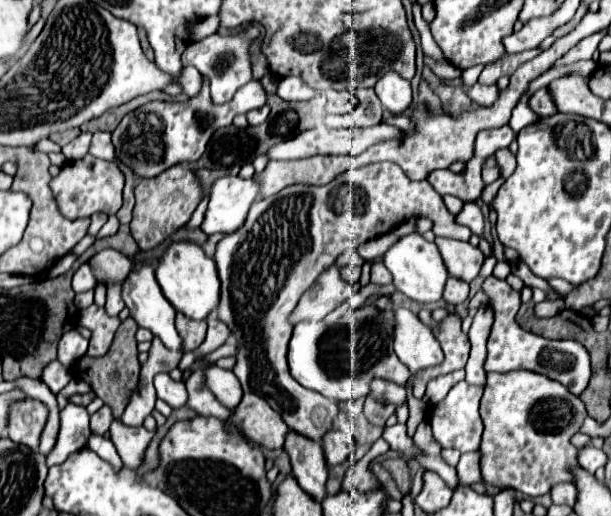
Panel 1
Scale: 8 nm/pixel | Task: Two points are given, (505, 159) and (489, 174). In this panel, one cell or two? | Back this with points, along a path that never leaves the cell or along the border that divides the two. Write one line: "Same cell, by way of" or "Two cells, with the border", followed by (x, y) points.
Two cells, with the border (495, 155), (498, 167), (500, 167), (501, 175)

